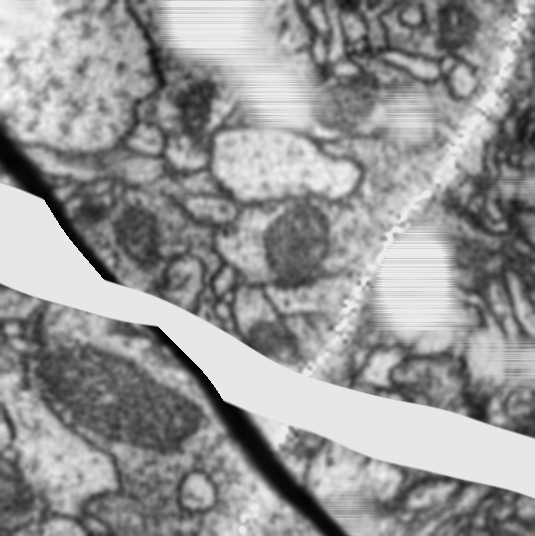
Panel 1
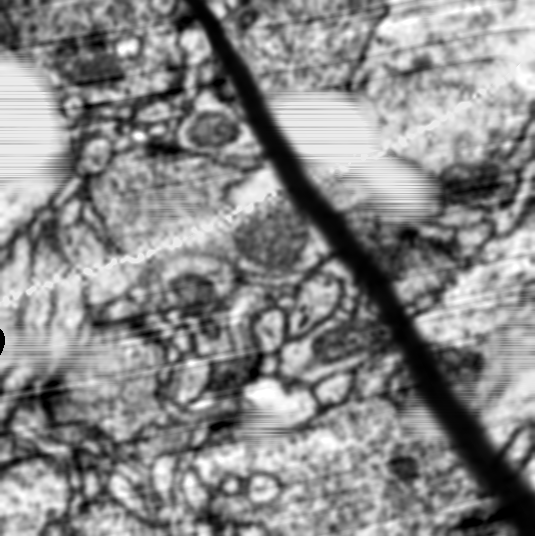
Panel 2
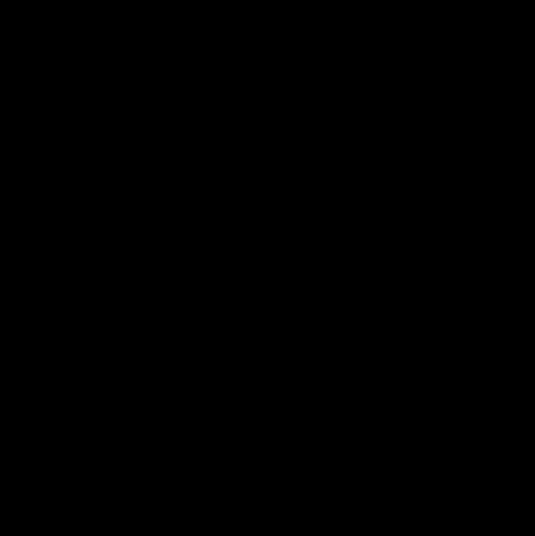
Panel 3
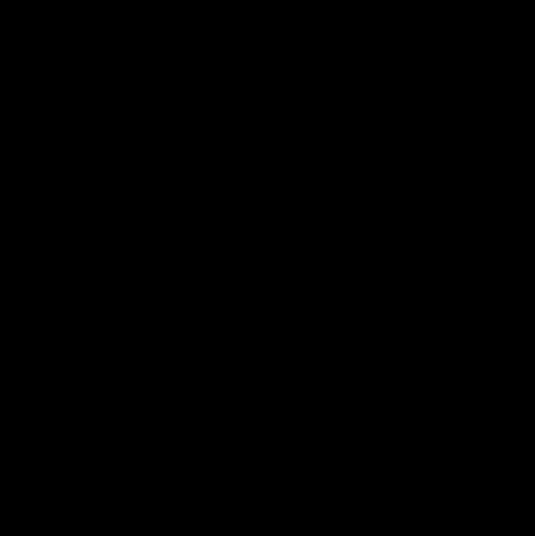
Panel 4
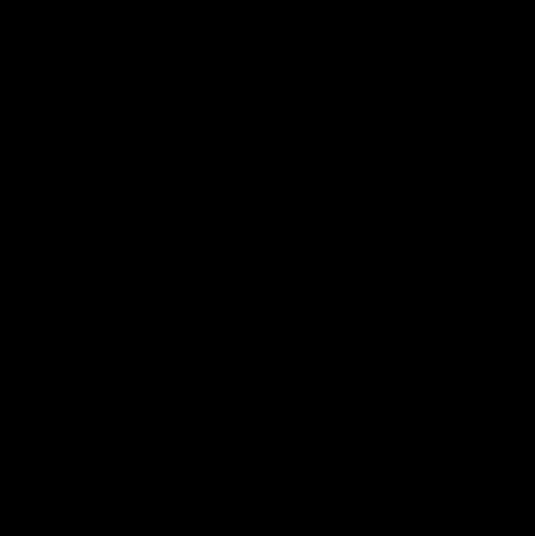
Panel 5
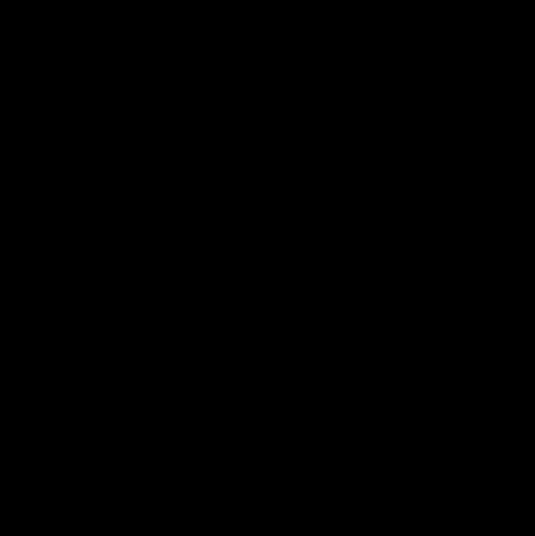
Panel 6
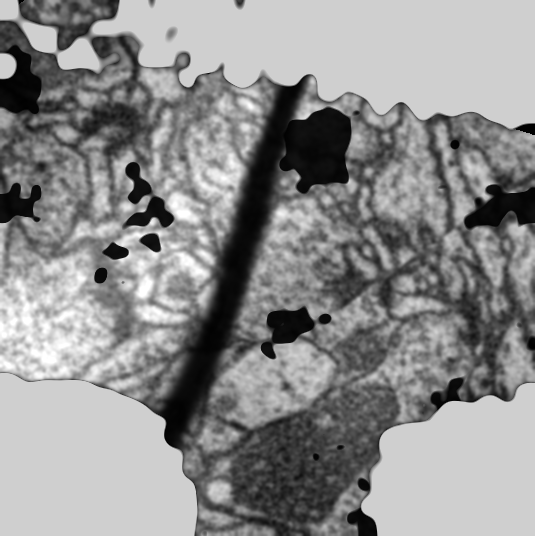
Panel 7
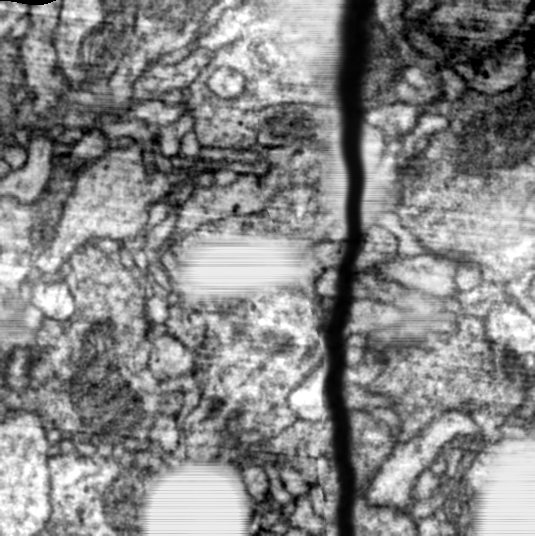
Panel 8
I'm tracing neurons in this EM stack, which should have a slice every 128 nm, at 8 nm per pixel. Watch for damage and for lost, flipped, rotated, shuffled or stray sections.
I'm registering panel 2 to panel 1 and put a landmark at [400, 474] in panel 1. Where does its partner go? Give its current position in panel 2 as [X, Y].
[122, 407]

